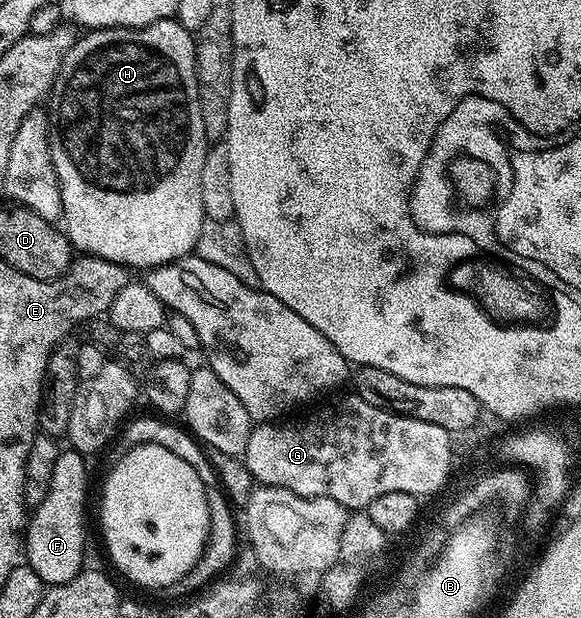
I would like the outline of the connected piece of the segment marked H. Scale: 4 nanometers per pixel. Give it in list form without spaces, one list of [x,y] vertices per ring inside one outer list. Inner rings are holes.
[[[178,19],[158,20],[156,24],[150,24],[144,28],[97,28],[88,31],[86,34],[80,35],[76,39],[73,50],[69,50],[69,54],[65,54],[65,62],[61,62],[61,70],[57,74],[55,83],[51,85],[49,93],[49,101],[51,100],[51,108],[49,107],[49,131],[51,133],[51,157],[53,158],[53,166],[55,173],[59,179],[59,189],[61,190],[61,202],[63,203],[63,215],[61,217],[62,231],[66,232],[67,239],[71,242],[71,247],[76,253],[96,256],[97,258],[105,258],[114,264],[121,264],[128,270],[134,268],[143,268],[142,270],[150,270],[159,268],[163,264],[171,264],[174,260],[180,260],[183,256],[190,256],[195,251],[195,243],[201,234],[201,226],[205,219],[202,200],[201,200],[201,170],[205,165],[206,154],[209,147],[209,141],[205,134],[205,122],[201,122],[201,106],[199,105],[199,95],[197,94],[197,74],[195,73],[195,37],[188,29],[182,28]]]

